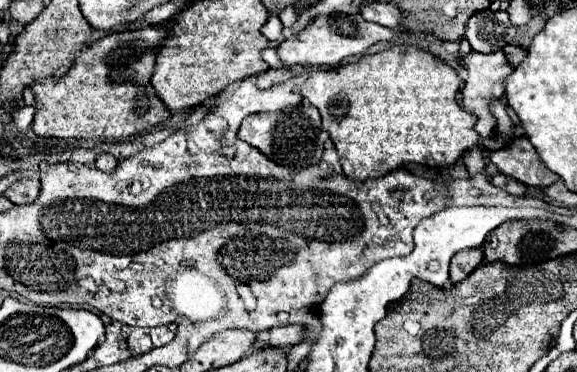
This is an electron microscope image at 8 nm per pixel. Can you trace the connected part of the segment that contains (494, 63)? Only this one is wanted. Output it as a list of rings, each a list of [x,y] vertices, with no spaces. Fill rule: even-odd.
[[[471,52],[463,58],[463,64],[467,68],[467,80],[465,80],[465,88],[461,90],[461,102],[467,108],[467,112],[475,114],[479,120],[475,124],[475,130],[481,134],[481,138],[487,138],[495,132],[495,118],[491,116],[491,100],[501,100],[503,90],[499,88],[499,82],[509,76],[513,72],[513,68],[509,66],[505,54],[493,52],[493,54],[479,54],[479,52]]]

